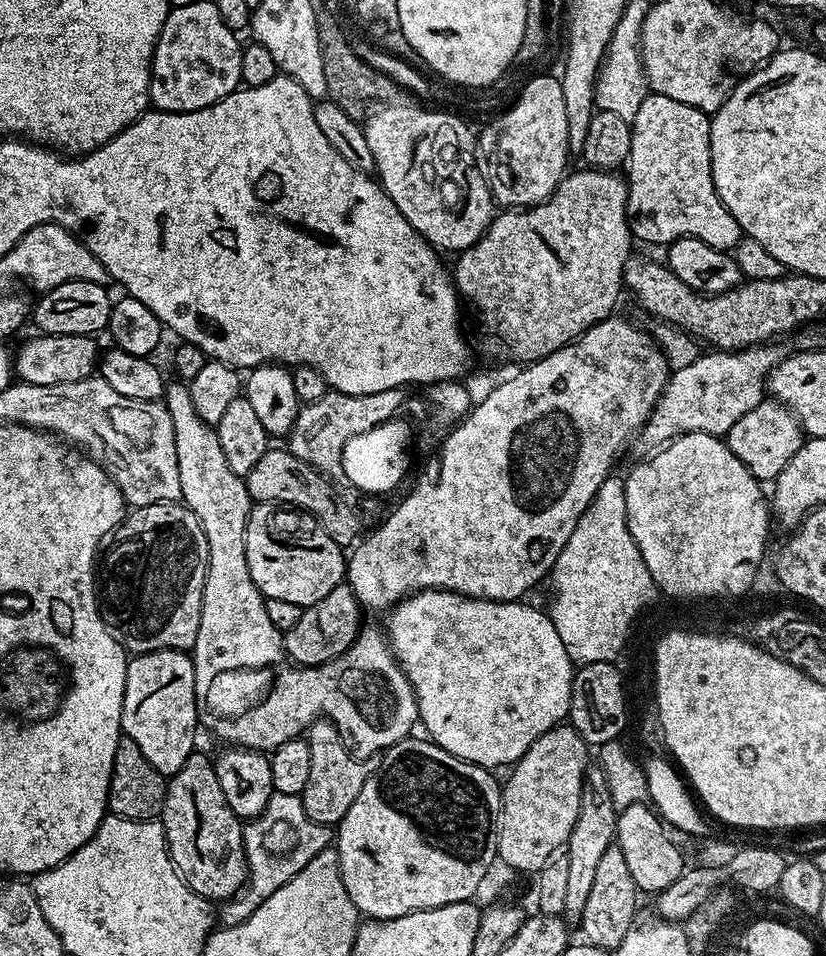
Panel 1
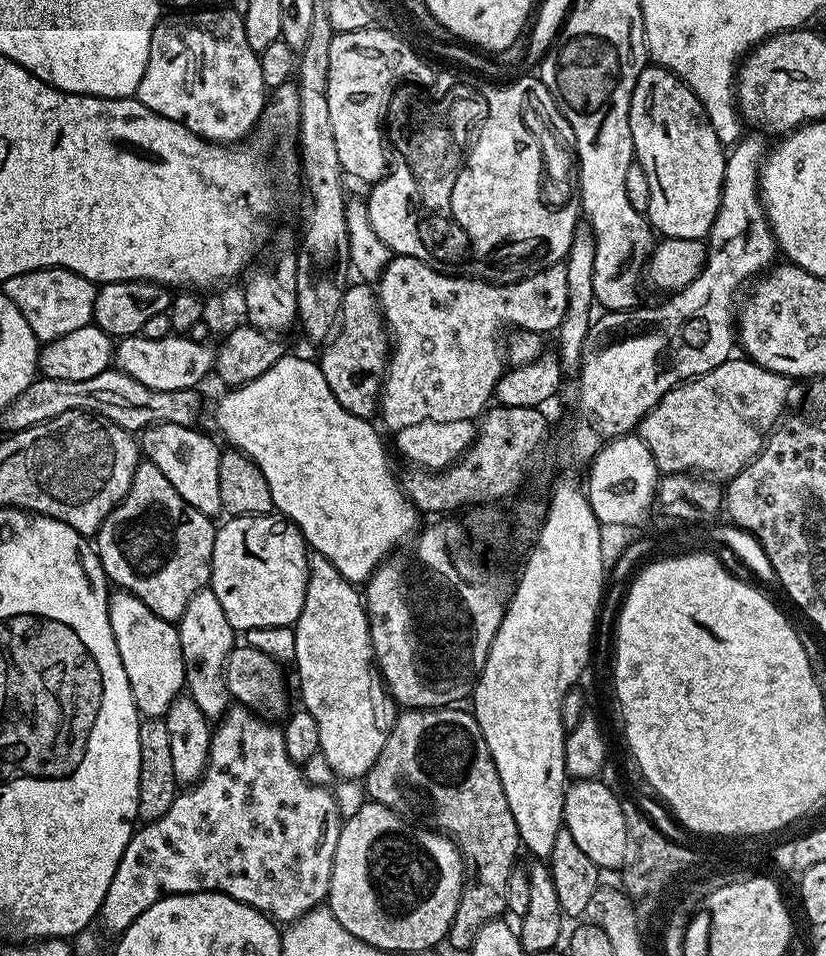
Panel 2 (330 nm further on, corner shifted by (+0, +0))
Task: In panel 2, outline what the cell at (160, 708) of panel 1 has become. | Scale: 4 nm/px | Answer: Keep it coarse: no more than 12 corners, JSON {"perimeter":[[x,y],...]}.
{"perimeter":[[119,590],[108,617],[137,712],[186,688],[179,627]]}

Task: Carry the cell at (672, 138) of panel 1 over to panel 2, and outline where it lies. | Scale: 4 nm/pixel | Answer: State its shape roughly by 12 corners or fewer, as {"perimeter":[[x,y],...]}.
{"perimeter":[[668,68],[630,98],[646,219],[704,240],[720,205],[725,145]]}

